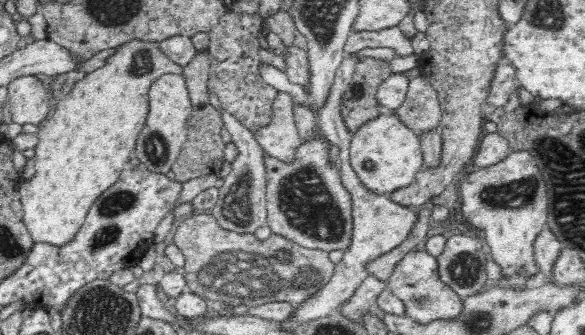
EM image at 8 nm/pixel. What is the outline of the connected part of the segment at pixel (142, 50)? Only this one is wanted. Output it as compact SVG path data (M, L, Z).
M130 42L118 48L101 68L77 82L70 93L58 102L53 116L38 125L36 172L30 180L26 179L16 187L16 196L20 197L22 203L19 213L21 221L35 243L62 249L76 238L94 202L119 181L123 170L129 166L130 154L136 151L140 131L148 126L148 90L160 76L183 74L183 71L183 66L160 52L158 44Z

